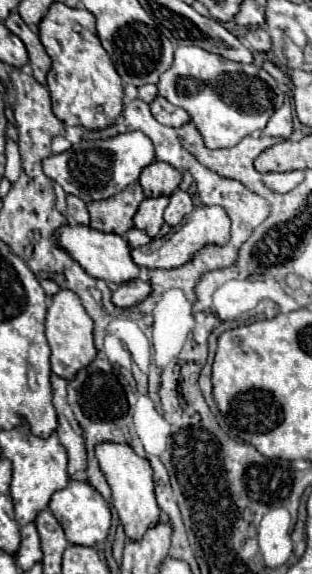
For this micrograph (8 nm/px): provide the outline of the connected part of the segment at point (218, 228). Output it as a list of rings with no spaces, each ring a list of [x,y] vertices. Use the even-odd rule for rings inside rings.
[[[198,206],[192,214],[188,214],[178,226],[174,226],[164,238],[152,240],[150,244],[142,248],[132,250],[132,260],[138,266],[144,268],[178,268],[190,262],[190,258],[206,248],[208,244],[212,246],[224,246],[230,240],[230,218],[222,206]]]

